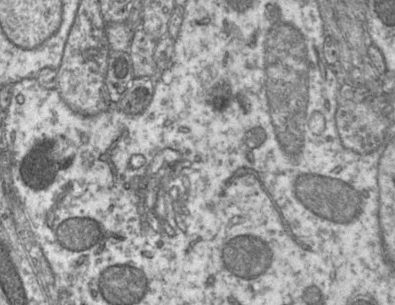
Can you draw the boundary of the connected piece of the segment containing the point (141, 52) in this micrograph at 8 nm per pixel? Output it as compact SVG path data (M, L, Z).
M142 28L133 32L129 48L135 78L150 78L155 83L159 80L154 51L157 41Z

